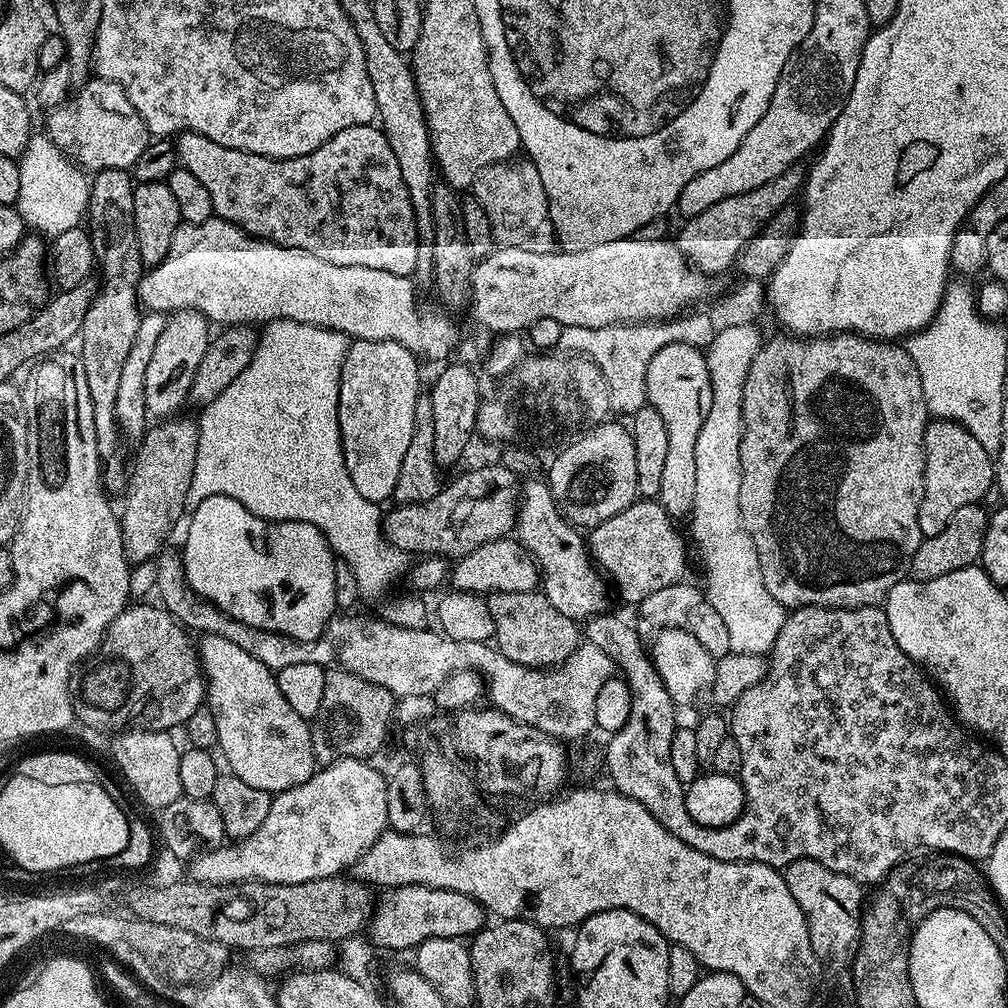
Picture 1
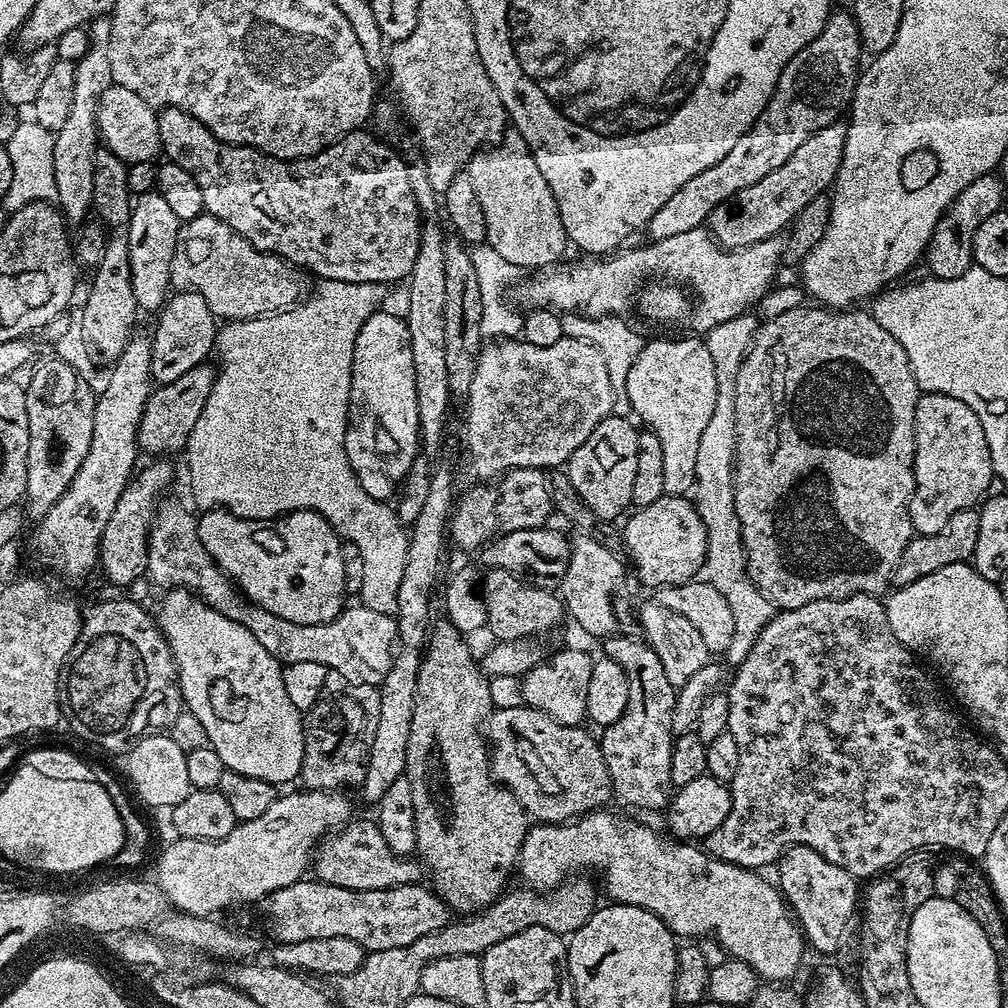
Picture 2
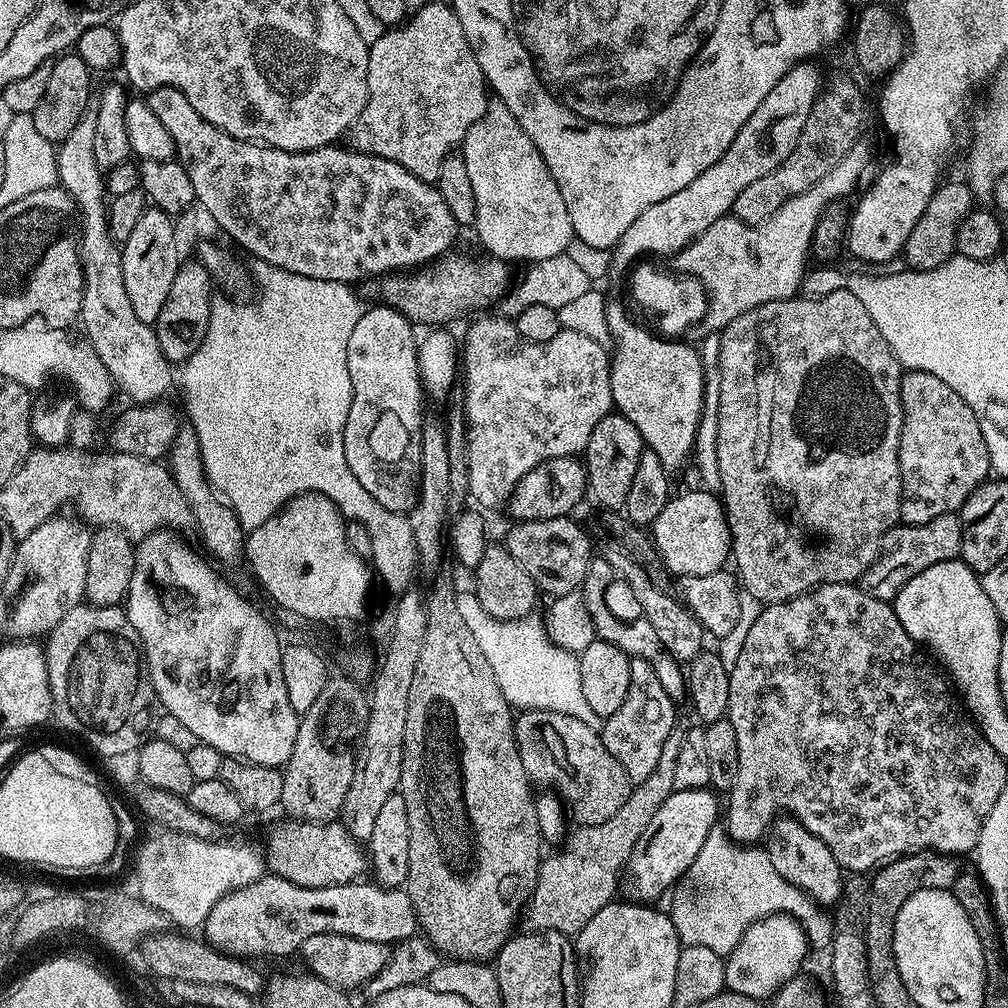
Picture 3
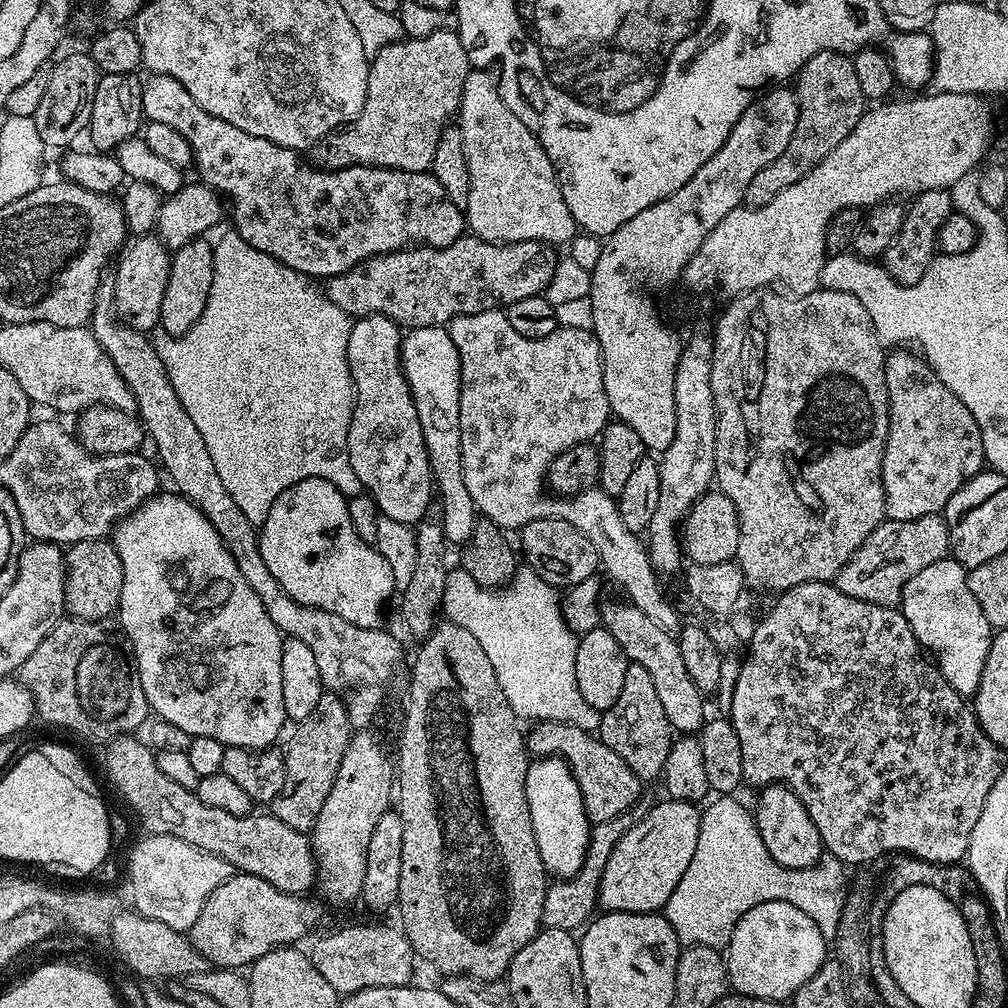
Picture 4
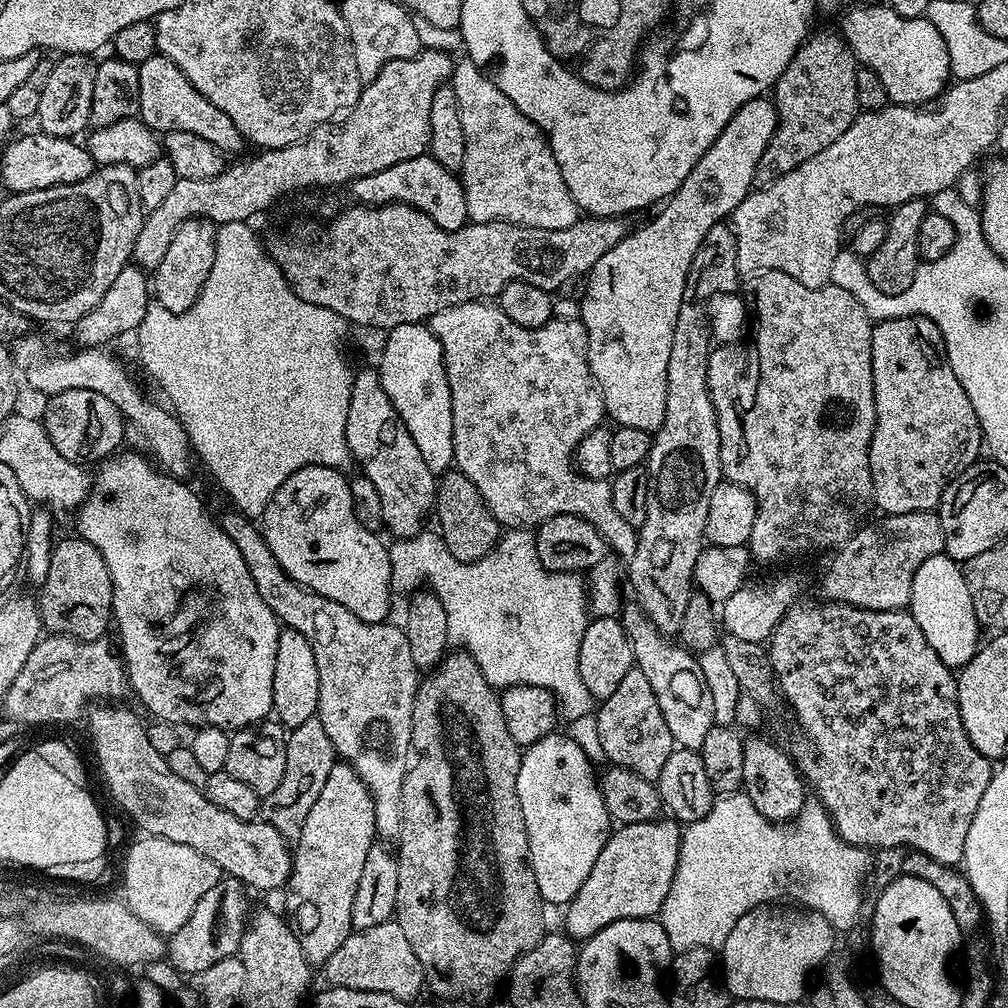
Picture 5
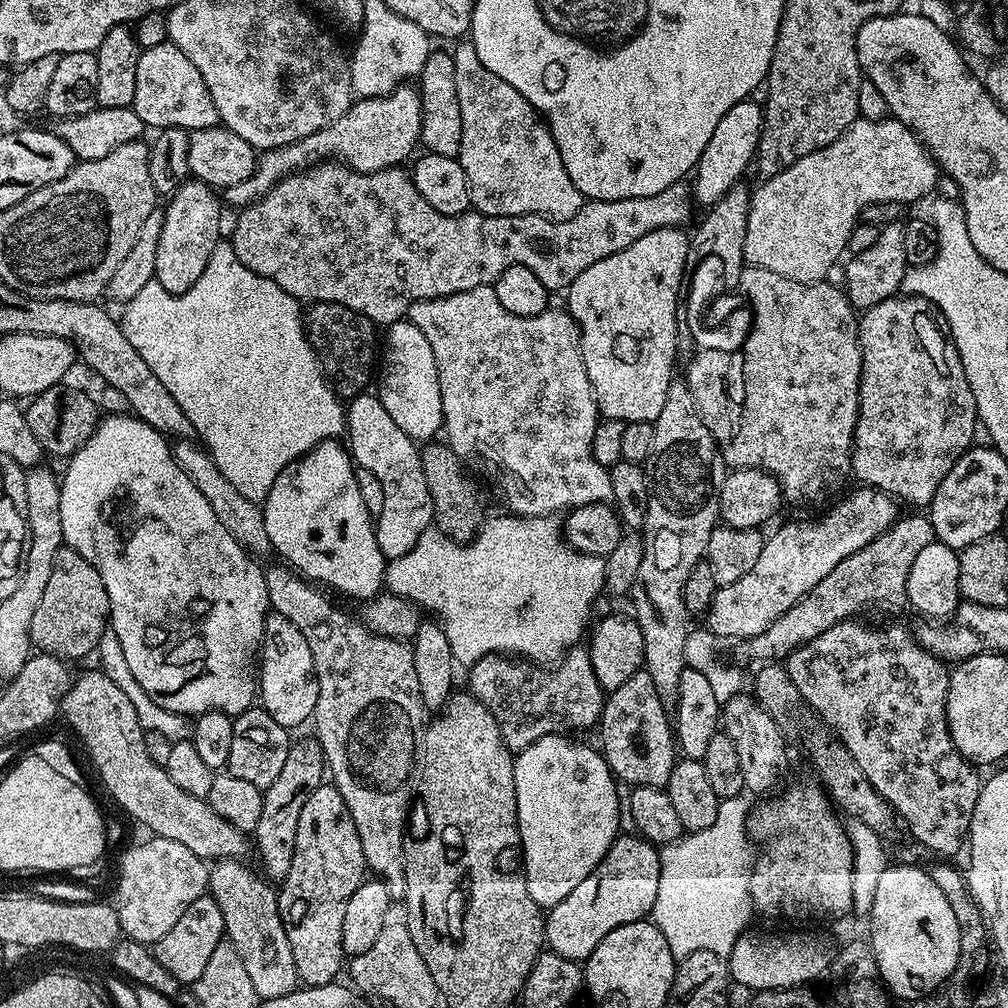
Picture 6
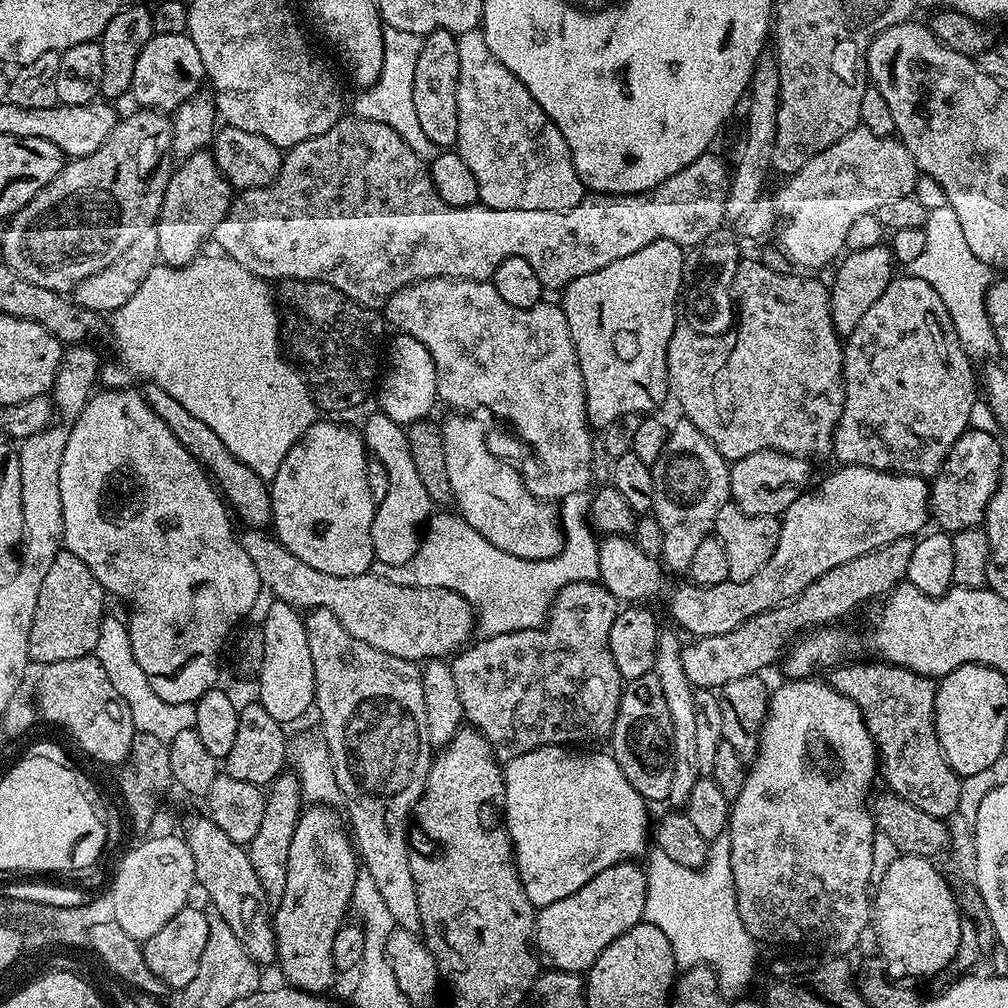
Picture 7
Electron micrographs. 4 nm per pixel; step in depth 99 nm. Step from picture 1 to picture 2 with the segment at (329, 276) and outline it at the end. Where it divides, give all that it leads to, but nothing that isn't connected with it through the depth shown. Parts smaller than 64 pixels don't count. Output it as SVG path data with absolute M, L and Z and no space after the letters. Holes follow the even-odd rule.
M199 216L180 229L172 259L172 288L202 294L221 321L253 320L285 312L299 304L305 295L304 279L301 269L272 252L258 250L216 216Z

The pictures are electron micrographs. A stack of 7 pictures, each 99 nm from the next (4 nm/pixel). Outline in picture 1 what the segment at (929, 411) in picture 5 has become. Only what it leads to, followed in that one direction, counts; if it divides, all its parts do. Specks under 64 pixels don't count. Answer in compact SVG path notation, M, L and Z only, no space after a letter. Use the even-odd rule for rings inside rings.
M929 419L924 435L924 501L918 510L918 526L922 534L942 534L950 518L962 506L980 504L988 491L993 491L996 470L993 453L988 452L957 420Z

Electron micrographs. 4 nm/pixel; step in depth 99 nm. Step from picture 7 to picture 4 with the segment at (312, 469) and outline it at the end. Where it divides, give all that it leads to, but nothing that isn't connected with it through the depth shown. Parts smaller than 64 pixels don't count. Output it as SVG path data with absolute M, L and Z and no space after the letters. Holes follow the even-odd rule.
M306 478L282 490L258 528L262 562L294 602L330 610L354 626L379 628L392 592L394 596L394 574L379 550L356 533L348 504L349 497L326 478Z

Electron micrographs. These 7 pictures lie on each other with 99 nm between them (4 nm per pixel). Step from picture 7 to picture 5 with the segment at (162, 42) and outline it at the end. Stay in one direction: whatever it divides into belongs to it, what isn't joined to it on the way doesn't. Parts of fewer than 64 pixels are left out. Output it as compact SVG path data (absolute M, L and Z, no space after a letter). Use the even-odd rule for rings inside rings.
M157 54L146 58L146 62L138 67L138 116L146 126L150 126L158 134L174 130L193 132L198 134L198 138L206 138L206 142L225 154L240 152L246 148L246 141L240 135L238 126L234 126L234 122L230 122L230 118L225 112L218 110L218 106L211 104L192 85L190 78L186 78L186 74L182 74L182 70L178 70L178 66L170 62L170 58Z

